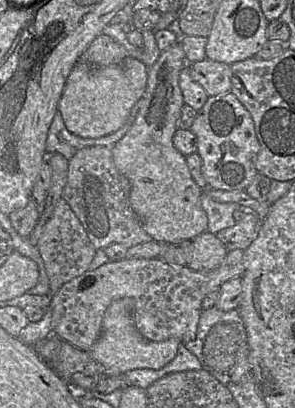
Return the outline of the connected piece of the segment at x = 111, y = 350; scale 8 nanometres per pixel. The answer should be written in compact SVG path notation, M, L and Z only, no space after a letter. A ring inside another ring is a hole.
M132 298L114 300L105 311L99 338L87 351L95 361L113 371L125 373L138 368L160 369L174 358L181 343L176 338L156 342L143 337L135 326L134 310Z

